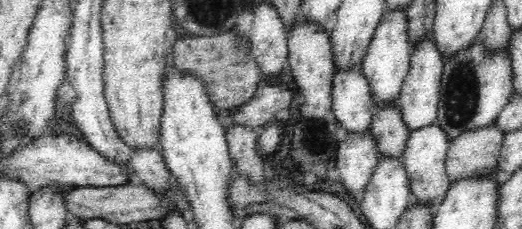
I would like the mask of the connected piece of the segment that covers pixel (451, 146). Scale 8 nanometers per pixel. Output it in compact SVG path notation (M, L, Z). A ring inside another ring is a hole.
M495 121L475 130L463 130L448 140L445 171L450 181L459 177L495 174L504 133Z

